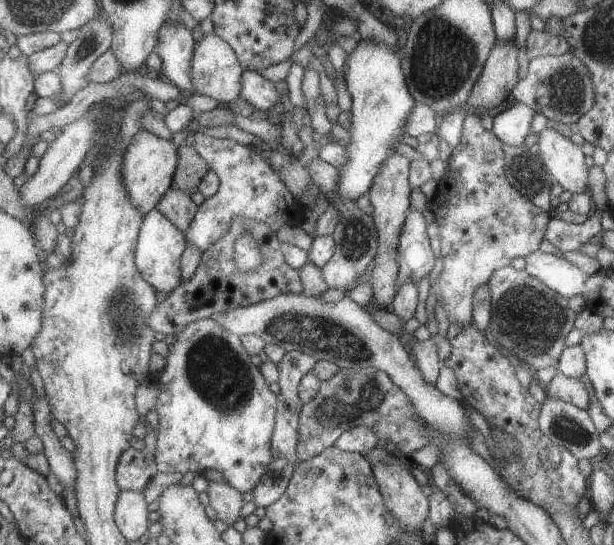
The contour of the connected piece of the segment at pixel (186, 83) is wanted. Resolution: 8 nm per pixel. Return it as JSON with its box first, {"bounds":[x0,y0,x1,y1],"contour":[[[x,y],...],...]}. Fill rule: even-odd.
{"bounds":[155,22,198,95],"contour":[[[175,22],[163,24],[155,53],[161,60],[160,72],[170,80],[174,90],[191,95],[198,93],[191,78],[195,54],[192,30]]]}

